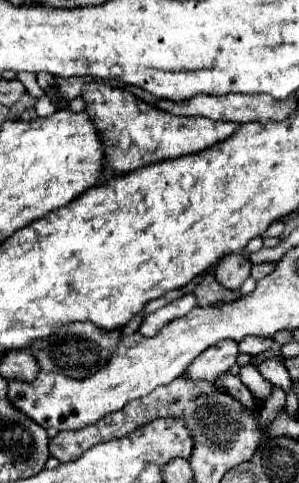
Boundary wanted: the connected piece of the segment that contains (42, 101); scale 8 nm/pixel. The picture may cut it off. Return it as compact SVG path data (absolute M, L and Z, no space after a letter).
M43 96L43 98L39 98L39 102L37 102L35 110L37 110L39 118L45 118L45 116L51 116L51 114L53 114L57 108L51 104L51 100L49 100L47 96Z

